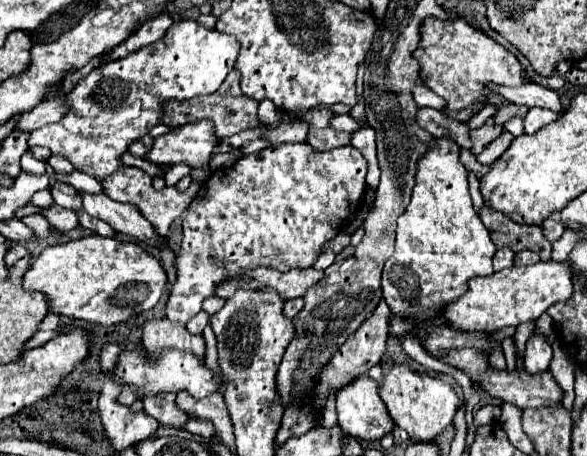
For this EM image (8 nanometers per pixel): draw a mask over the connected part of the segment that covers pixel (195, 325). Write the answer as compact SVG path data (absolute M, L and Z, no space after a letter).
M200 310L188 324L186 324L186 328L192 332L192 334L202 334L202 330L204 330L204 326L208 324L208 314L204 312L204 310Z

